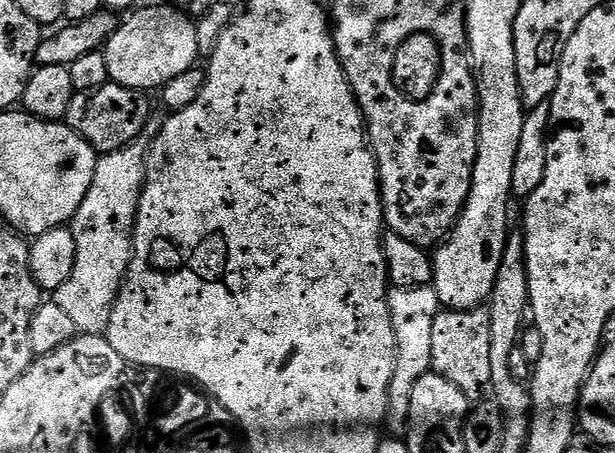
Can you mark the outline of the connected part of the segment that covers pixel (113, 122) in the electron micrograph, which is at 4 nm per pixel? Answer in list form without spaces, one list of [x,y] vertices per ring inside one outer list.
[[[109,83],[92,93],[78,93],[70,103],[66,124],[71,127],[97,154],[113,153],[131,145],[148,125],[148,101],[138,89]]]

